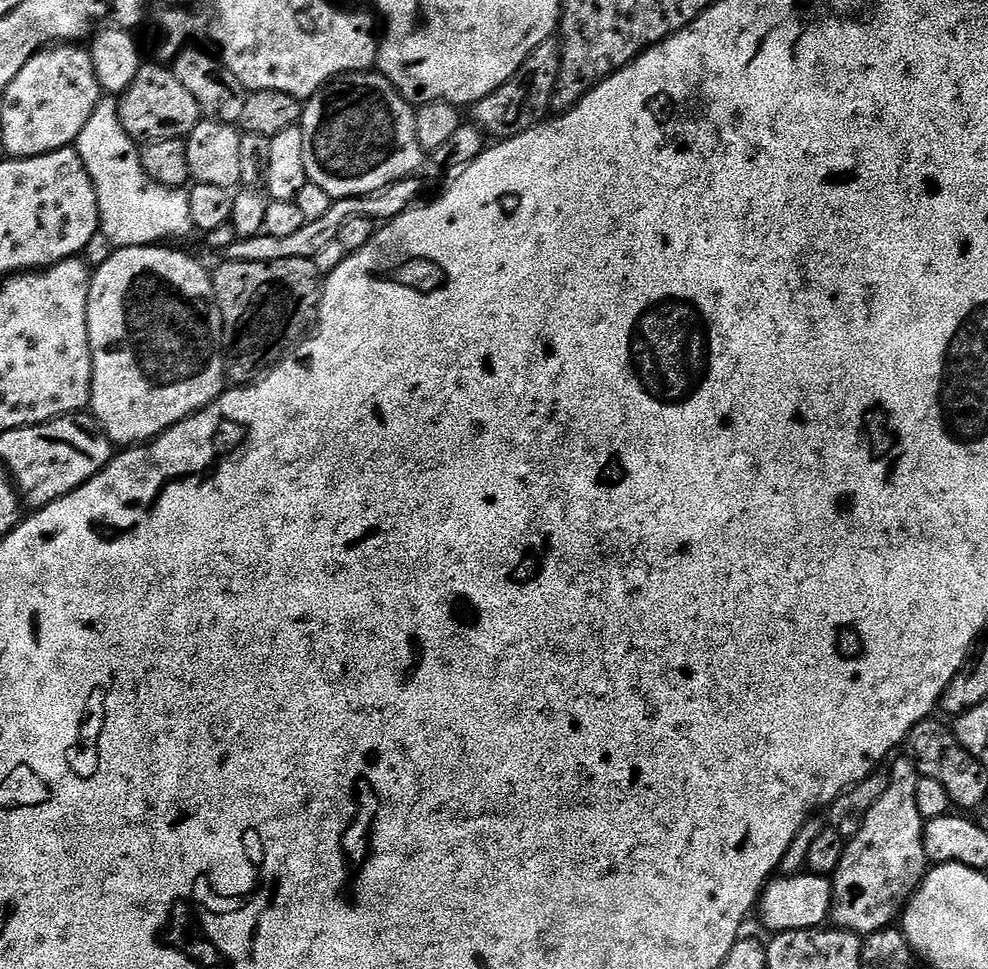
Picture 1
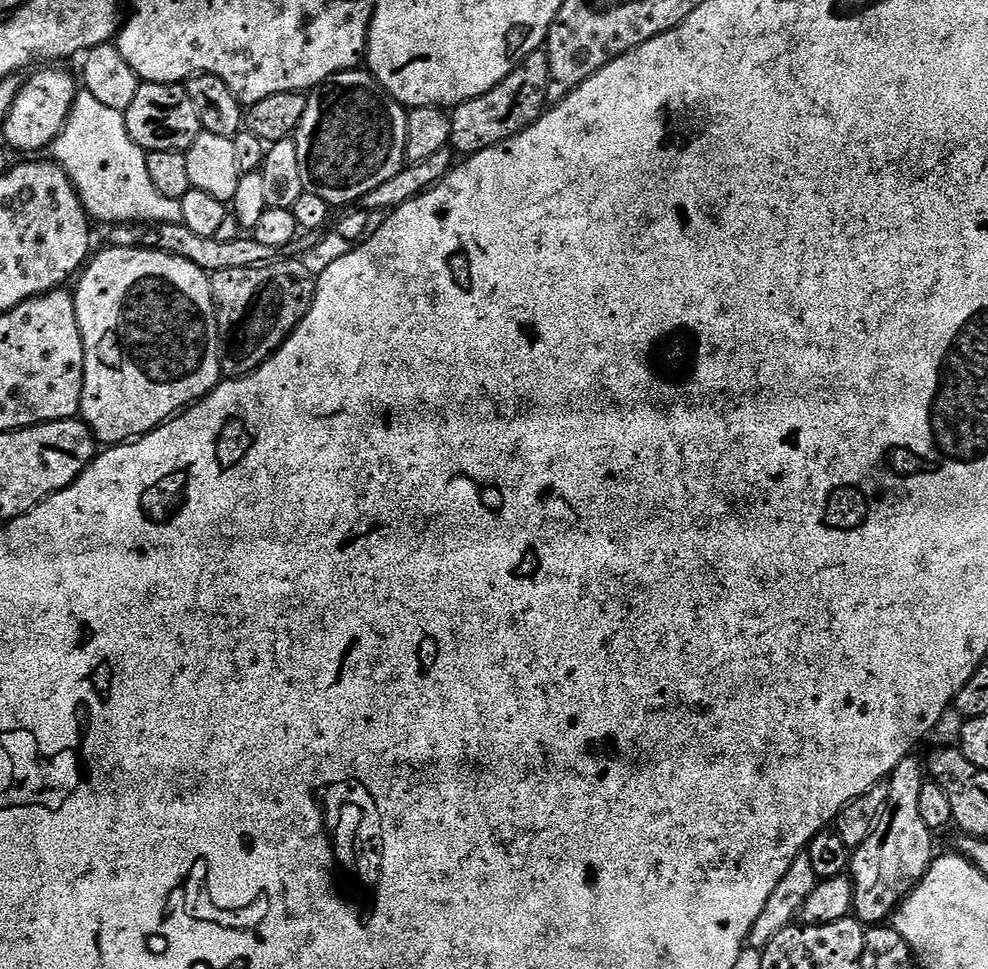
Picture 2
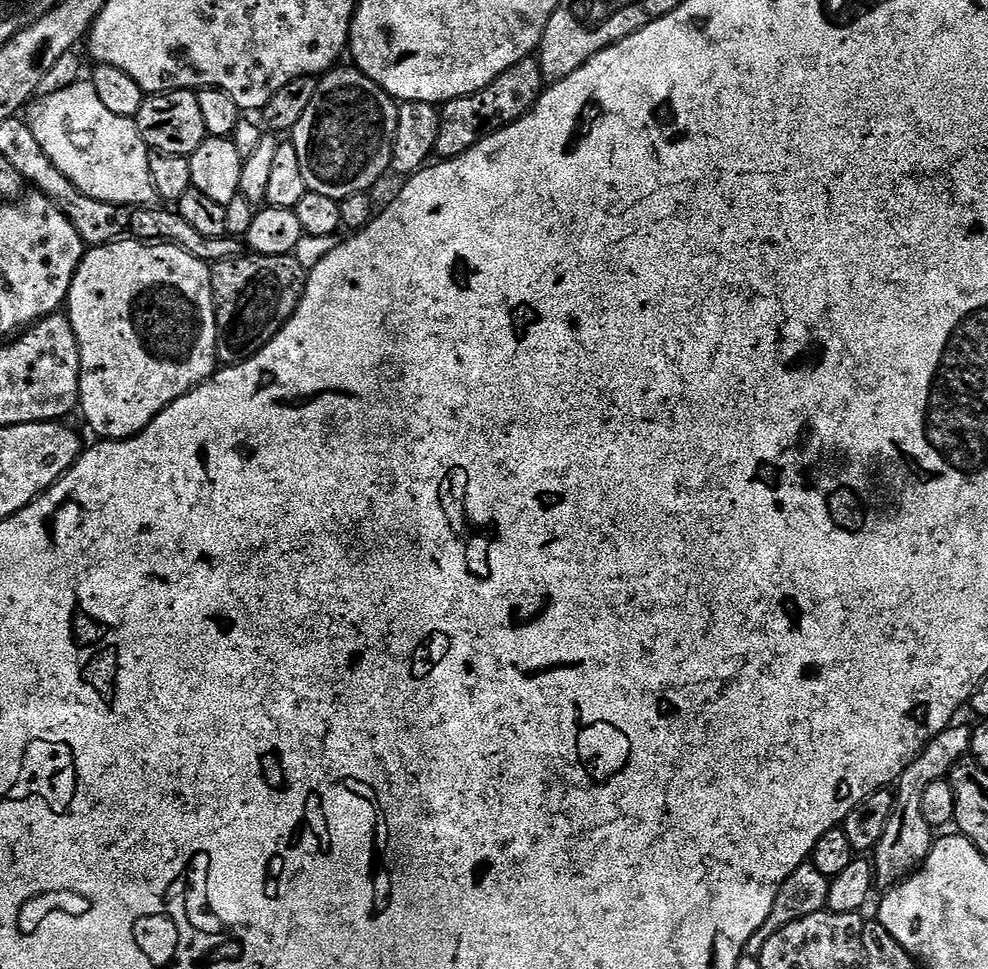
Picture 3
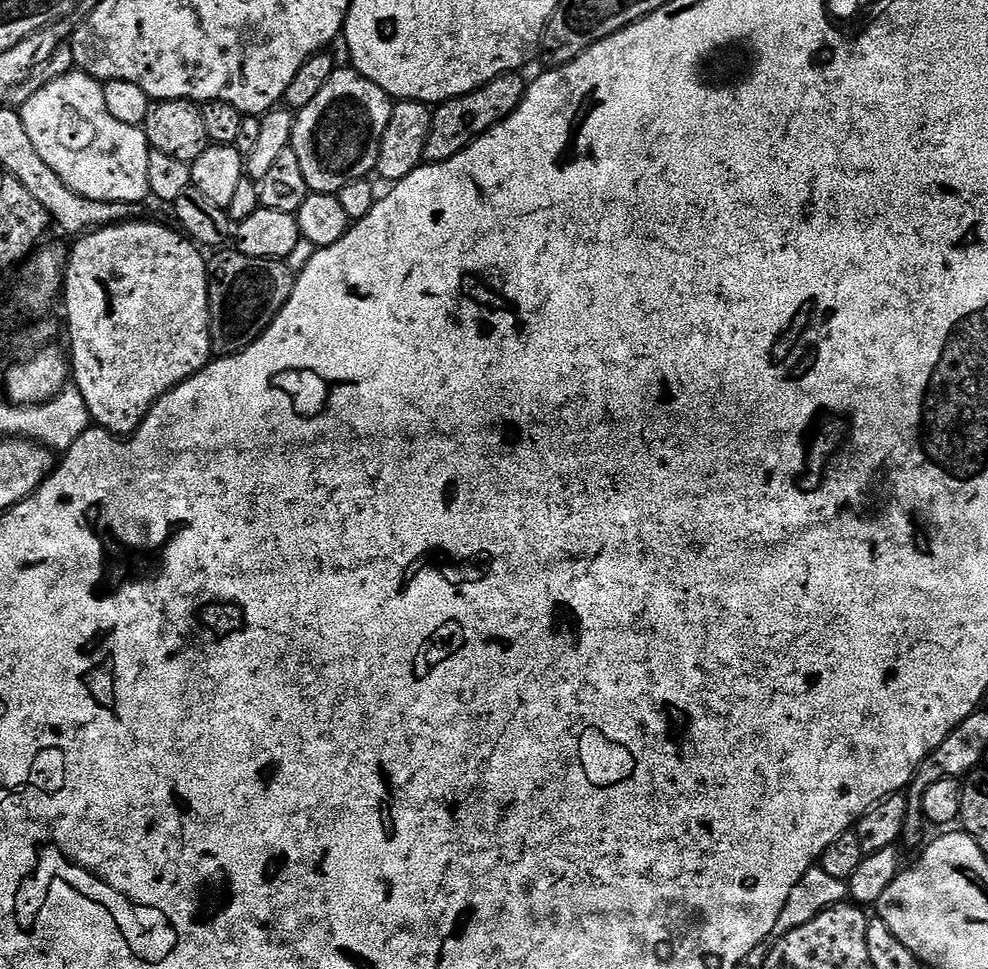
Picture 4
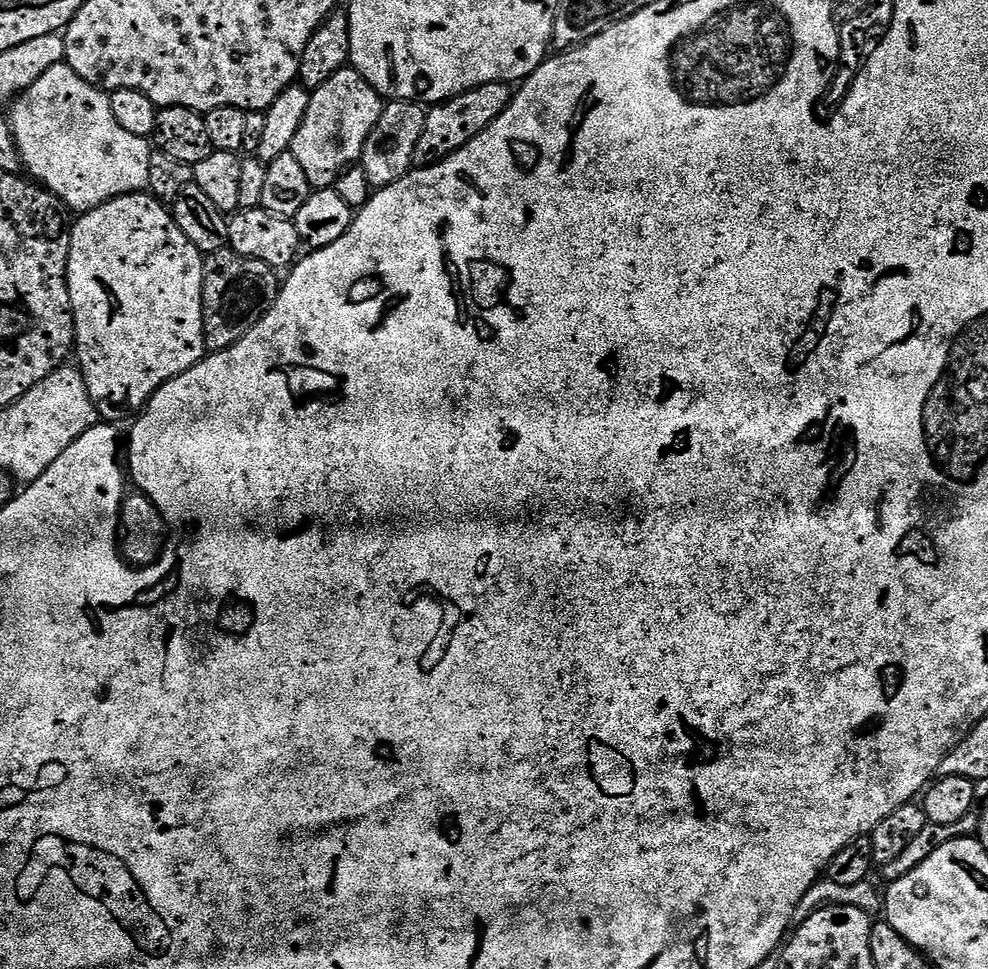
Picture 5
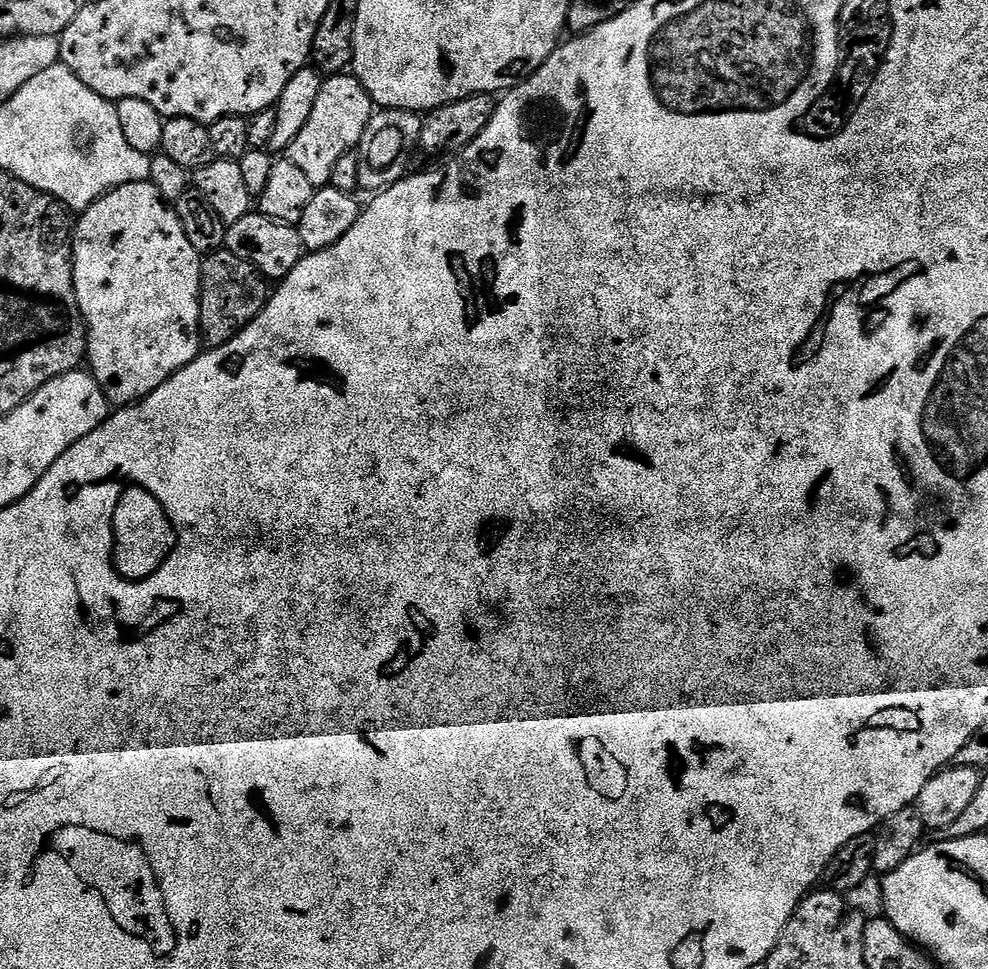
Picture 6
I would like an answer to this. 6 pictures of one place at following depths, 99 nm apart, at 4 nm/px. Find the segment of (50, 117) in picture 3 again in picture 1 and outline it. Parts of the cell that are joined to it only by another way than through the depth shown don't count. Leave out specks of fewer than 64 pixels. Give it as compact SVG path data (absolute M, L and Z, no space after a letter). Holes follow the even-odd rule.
M112 98L101 99L98 107L94 110L94 114L90 114L90 122L86 122L86 126L82 126L82 134L75 142L75 150L82 158L82 162L86 166L86 170L90 174L90 182L94 182L94 190L98 194L98 210L100 211L100 231L101 237L105 236L106 239L112 243L113 249L117 248L147 248L149 246L160 246L165 242L176 242L172 240L180 240L183 236L193 235L194 229L190 222L190 198L184 188L167 188L158 182L154 182L146 174L146 170L142 170L140 165L140 148L137 141L126 134L126 130L122 130L120 125L120 110L117 101Z

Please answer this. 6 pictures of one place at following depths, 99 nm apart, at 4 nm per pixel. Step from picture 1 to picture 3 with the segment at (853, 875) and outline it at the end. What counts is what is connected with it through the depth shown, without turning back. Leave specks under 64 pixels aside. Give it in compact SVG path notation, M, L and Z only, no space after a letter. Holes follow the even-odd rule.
M953 723L951 728L942 730L927 744L906 766L898 781L898 789L895 793L896 805L890 814L890 822L874 849L874 867L876 869L876 884L882 886L895 886L909 874L923 864L930 854L934 843L934 829L922 818L922 794L926 786L930 786L932 780L947 777L952 767L961 763L972 751L972 728L969 725Z

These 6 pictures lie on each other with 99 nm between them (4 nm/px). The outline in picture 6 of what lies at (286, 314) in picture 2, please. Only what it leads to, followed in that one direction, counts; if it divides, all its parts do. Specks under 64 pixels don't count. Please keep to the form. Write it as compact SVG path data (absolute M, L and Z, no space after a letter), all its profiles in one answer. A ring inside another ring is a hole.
M226 250L210 252L200 265L200 334L208 348L229 344L241 330L258 318L268 303L270 284L250 262L242 262Z

